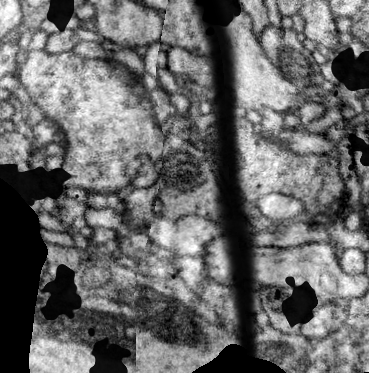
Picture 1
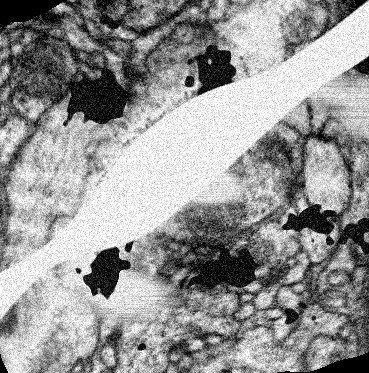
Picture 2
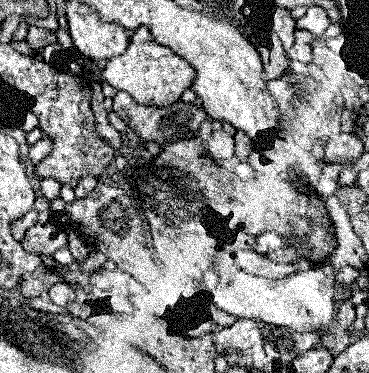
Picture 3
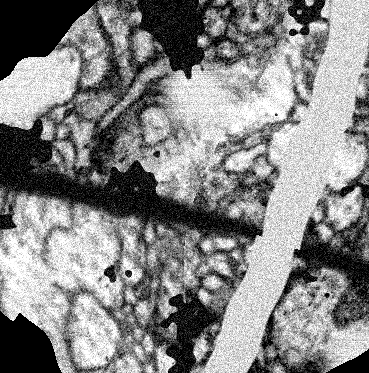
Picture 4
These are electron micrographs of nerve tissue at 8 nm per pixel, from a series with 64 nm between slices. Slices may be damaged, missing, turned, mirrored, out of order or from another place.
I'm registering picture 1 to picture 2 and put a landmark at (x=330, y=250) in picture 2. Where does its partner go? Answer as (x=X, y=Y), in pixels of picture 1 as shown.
(x=158, y=245)

